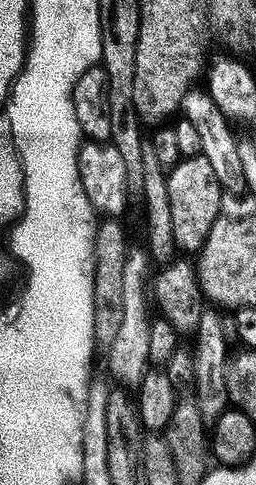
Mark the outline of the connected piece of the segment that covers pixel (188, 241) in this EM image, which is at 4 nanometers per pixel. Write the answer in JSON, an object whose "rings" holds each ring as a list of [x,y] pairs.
{"rings":[[[202,155],[183,157],[166,176],[176,250],[183,252],[184,249],[185,252],[192,253],[192,255],[198,254],[209,237],[213,223],[217,222],[225,190],[213,171],[213,163]]]}

